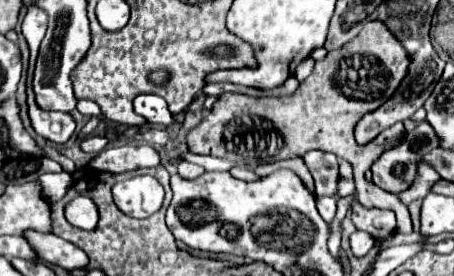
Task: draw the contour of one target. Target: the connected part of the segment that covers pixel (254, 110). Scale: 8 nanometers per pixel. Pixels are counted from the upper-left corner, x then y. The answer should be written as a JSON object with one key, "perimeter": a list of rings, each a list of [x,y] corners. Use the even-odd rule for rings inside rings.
{"perimeter":[[[365,22],[363,32],[359,32],[345,46],[331,50],[323,60],[315,62],[315,70],[311,72],[311,76],[299,84],[297,92],[291,98],[251,98],[243,94],[221,94],[213,104],[209,118],[195,128],[195,136],[193,132],[187,136],[187,146],[195,154],[235,158],[239,160],[239,164],[261,164],[261,162],[275,162],[283,158],[295,158],[295,156],[303,156],[313,148],[333,152],[337,158],[343,158],[353,165],[359,204],[363,204],[365,208],[395,210],[396,231],[409,234],[413,232],[413,226],[411,226],[407,206],[401,204],[395,194],[389,194],[365,180],[365,170],[369,170],[370,165],[387,148],[393,148],[403,140],[403,132],[405,132],[403,124],[401,122],[393,124],[391,128],[381,132],[375,140],[367,142],[369,148],[361,148],[360,152],[359,144],[353,138],[355,122],[363,114],[379,108],[395,92],[395,88],[401,84],[405,76],[407,66],[409,66],[407,52],[391,36],[385,24]],[[209,128],[217,128],[215,140],[207,140]],[[273,128],[279,138],[277,144],[273,144]]]}

